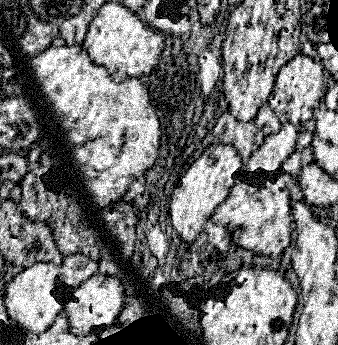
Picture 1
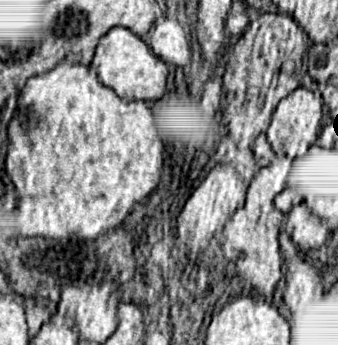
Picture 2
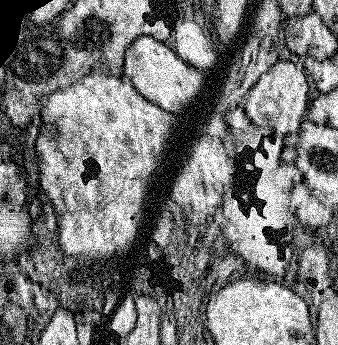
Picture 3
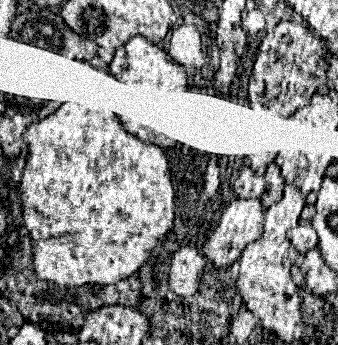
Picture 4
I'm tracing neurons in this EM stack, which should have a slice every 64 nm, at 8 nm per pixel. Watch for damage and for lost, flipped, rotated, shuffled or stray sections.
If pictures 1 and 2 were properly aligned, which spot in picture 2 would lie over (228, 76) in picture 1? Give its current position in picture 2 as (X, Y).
(227, 107)

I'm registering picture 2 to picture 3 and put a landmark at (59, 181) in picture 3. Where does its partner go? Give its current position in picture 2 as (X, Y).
(22, 164)

